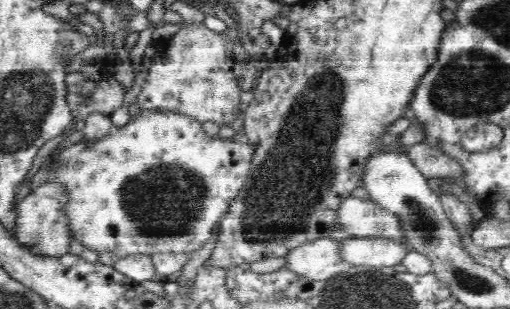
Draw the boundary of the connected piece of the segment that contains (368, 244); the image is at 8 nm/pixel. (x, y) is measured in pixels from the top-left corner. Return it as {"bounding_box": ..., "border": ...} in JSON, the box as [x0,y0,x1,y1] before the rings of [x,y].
{"bounding_box":[343,235,410,268],"border":[[[378,235],[357,236],[345,240],[343,256],[351,265],[367,264],[376,268],[389,268],[403,264],[410,247],[399,238]]]}

